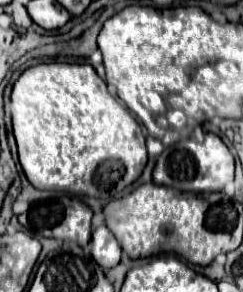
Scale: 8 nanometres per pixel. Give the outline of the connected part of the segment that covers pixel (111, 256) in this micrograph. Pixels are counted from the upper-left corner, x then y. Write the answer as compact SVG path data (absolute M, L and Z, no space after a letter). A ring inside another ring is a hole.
M107 226L95 228L93 236L91 236L91 242L93 242L91 254L93 254L95 262L99 262L101 268L109 270L109 268L119 264L119 260L121 260L121 246L119 246L117 238L109 232Z

